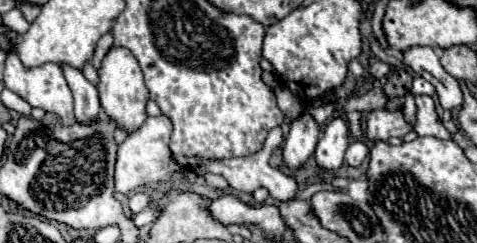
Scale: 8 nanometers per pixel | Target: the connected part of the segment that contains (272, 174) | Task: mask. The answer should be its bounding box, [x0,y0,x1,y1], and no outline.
[195,127,299,201]

